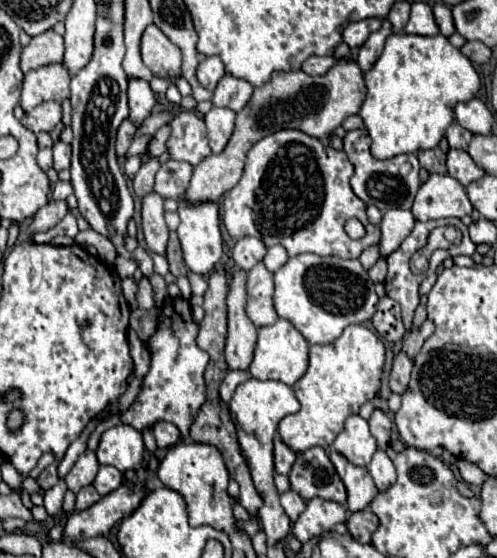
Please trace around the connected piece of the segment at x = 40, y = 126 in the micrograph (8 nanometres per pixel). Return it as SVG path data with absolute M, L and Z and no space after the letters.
M43 102L37 108L33 108L31 112L27 112L25 118L21 118L23 126L29 128L31 132L39 134L39 132L51 132L59 122L61 122L63 110L59 102Z

